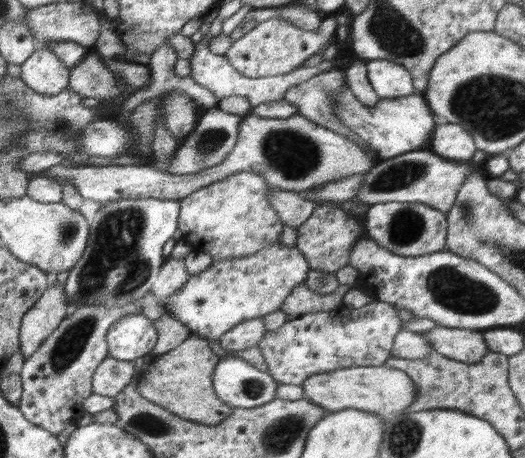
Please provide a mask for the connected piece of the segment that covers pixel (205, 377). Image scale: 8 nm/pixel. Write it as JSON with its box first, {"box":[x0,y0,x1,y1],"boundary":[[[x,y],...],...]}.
{"box":[137,336,234,424],"boundary":[[[194,336],[181,345],[151,361],[141,372],[137,391],[149,401],[173,412],[189,421],[201,424],[219,424],[234,410],[233,406],[222,402],[213,392],[213,375],[219,356],[209,346],[206,338]]]}

